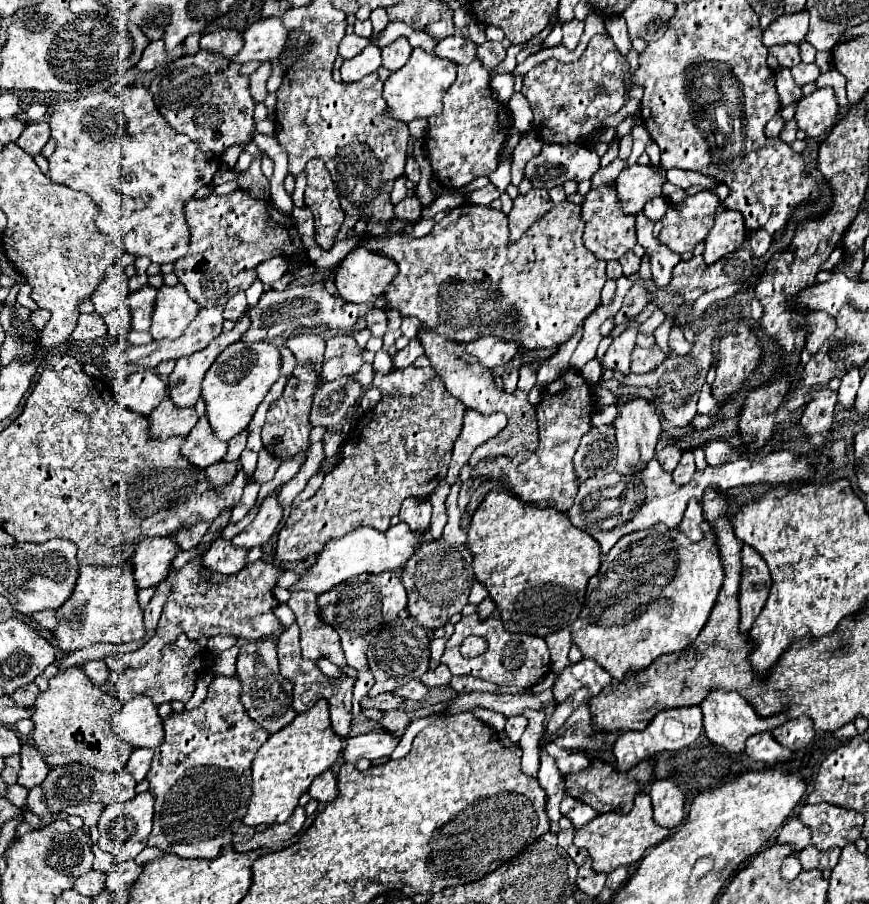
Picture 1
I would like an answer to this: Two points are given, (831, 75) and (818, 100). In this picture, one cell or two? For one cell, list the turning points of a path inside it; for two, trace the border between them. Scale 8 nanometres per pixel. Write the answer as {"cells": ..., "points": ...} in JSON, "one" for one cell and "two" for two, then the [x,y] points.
{"cells":"two","points":[[818,88],[831,87],[831,89],[834,89],[835,97],[837,98],[837,101],[840,103],[840,106],[843,108],[843,110]]}

